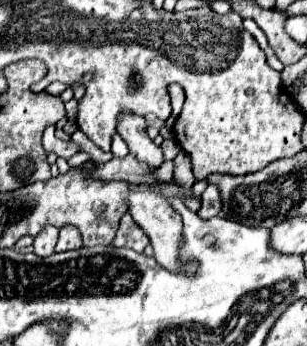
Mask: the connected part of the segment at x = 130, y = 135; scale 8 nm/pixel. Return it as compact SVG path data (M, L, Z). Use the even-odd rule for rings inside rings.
M119 115L119 135L129 145L129 151L137 155L139 161L149 163L151 167L159 167L165 157L161 147L157 147L145 133L145 119L139 115Z

